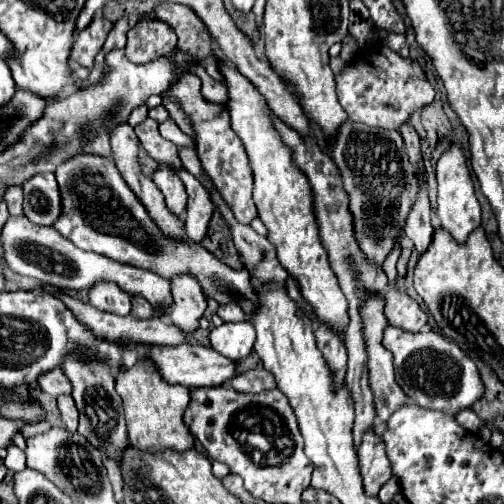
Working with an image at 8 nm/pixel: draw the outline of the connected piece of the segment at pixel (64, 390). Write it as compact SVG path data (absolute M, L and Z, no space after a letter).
M52 368L52 372L44 372L44 376L40 376L38 384L42 386L44 392L48 392L50 396L60 396L60 394L70 394L72 386L70 380L64 376L64 372L60 368Z

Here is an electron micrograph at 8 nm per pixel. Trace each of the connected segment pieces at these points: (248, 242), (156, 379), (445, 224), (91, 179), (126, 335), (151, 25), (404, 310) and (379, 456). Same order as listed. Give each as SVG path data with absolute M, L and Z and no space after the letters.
M212 184L212 202L218 206L218 212L222 214L224 222L228 224L230 232L232 232L232 240L246 264L246 268L262 282L274 280L274 282L286 282L288 272L282 268L282 264L278 262L276 256L276 248L272 246L272 242L264 236L260 236L252 226L248 224L240 224L232 210L228 208L228 204L224 202L224 198L216 192L214 184Z
M144 358L132 368L118 368L116 392L124 402L128 440L132 446L148 452L158 452L160 448L186 452L194 448L194 438L182 422L182 414L190 402L190 388L164 382L152 360Z
M450 144L450 148L442 154L436 166L438 174L438 218L442 222L442 228L446 228L456 242L466 242L468 234L480 226L480 202L474 192L474 182L470 168L466 164L466 154L460 144Z
M92 154L74 156L68 164L60 164L60 168L56 168L56 180L60 184L62 212L54 228L80 250L108 256L120 264L146 268L162 278L170 278L178 272L192 272L200 280L204 294L214 298L218 304L238 302L246 314L256 310L258 294L252 288L248 272L228 268L210 252L204 252L200 244L168 240L160 228L156 228L144 204L128 188L112 158Z
M52 286L44 288L46 292L58 296L72 312L74 316L84 322L88 328L92 328L92 332L96 332L98 336L106 336L108 340L128 340L128 342L140 342L140 344L156 344L156 346L180 346L184 342L188 342L188 338L184 336L184 332L180 332L180 328L174 328L174 324L170 320L162 320L162 318L152 318L152 320L138 320L134 316L116 316L110 312L100 312L90 304L84 304L80 300L74 300L70 296L60 296L58 290L54 290Z
M142 18L128 32L126 56L130 62L146 64L160 56L166 56L172 48L176 48L178 38L172 26L164 24L158 18Z
M390 284L388 292L384 294L386 306L384 306L384 316L392 326L398 326L408 332L420 332L428 318L418 306L416 300L412 300L398 284Z
M372 430L366 432L358 448L358 456L360 456L360 472L364 478L364 488L370 496L374 496L382 488L382 484L392 476L384 440L376 436Z

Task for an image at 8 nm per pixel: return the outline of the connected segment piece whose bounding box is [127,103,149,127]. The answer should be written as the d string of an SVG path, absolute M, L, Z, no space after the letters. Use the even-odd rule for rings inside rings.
M144 103L131 112L127 122L132 127L135 127L136 125L140 124L140 122L143 122L148 117L148 112L149 112L149 109Z

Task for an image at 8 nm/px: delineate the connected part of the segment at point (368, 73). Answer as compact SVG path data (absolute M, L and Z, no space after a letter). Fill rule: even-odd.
M372 44L360 50L352 62L336 76L336 92L340 106L348 114L348 120L374 128L400 128L408 122L412 112L428 106L436 90L426 78L426 70L414 58L402 58L388 46Z

